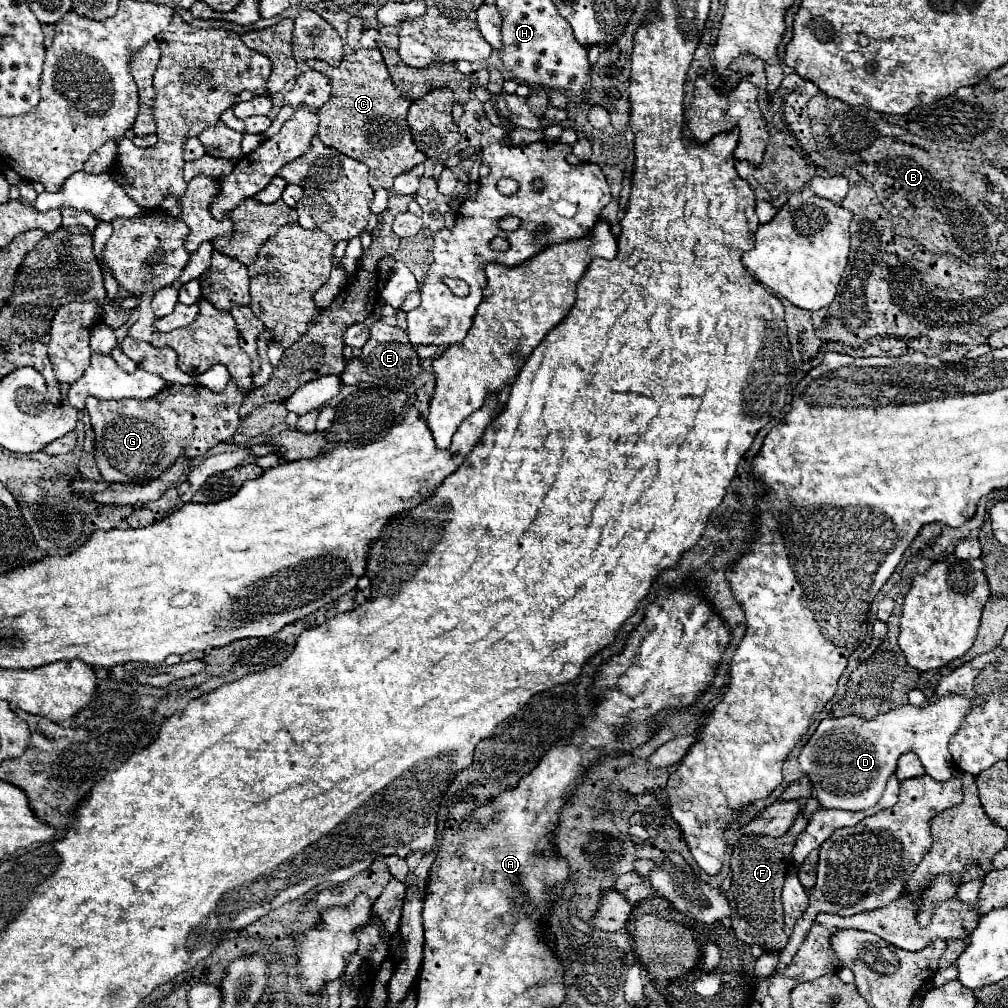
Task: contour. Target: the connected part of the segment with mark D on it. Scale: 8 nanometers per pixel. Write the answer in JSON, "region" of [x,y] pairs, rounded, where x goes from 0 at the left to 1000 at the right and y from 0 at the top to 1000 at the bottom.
{"region":[[[940,690],[933,692],[929,698],[921,700],[893,700],[889,704],[883,704],[881,708],[873,708],[867,714],[855,714],[851,710],[837,710],[837,712],[817,712],[808,730],[802,734],[802,738],[794,746],[794,760],[806,774],[806,780],[810,784],[813,802],[833,802],[833,804],[859,804],[867,800],[877,780],[883,772],[883,768],[889,764],[889,754],[897,746],[909,746],[919,768],[927,774],[938,776],[938,772],[944,770],[944,752],[940,744],[942,732],[952,722],[958,706],[964,702],[964,696],[956,690]]]}

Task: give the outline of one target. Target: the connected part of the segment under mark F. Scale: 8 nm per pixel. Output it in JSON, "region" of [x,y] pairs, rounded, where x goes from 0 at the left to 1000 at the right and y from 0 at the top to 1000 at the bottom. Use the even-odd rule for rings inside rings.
{"region":[[[794,808],[788,819],[774,831],[766,829],[738,829],[726,845],[726,921],[732,933],[740,937],[750,937],[760,944],[778,942],[782,929],[778,927],[778,903],[776,903],[776,877],[786,856],[786,841],[792,827],[800,821],[800,813]],[[748,889],[748,891],[742,891]]]}

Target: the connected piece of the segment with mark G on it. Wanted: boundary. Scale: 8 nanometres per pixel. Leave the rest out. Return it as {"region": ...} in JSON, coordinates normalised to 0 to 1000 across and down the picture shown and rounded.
{"region":[[[228,377],[220,389],[208,389],[202,383],[169,381],[147,397],[99,397],[89,393],[85,407],[93,427],[93,454],[103,476],[107,478],[147,478],[167,466],[179,450],[188,454],[230,435],[238,423],[236,405],[242,389]]]}

